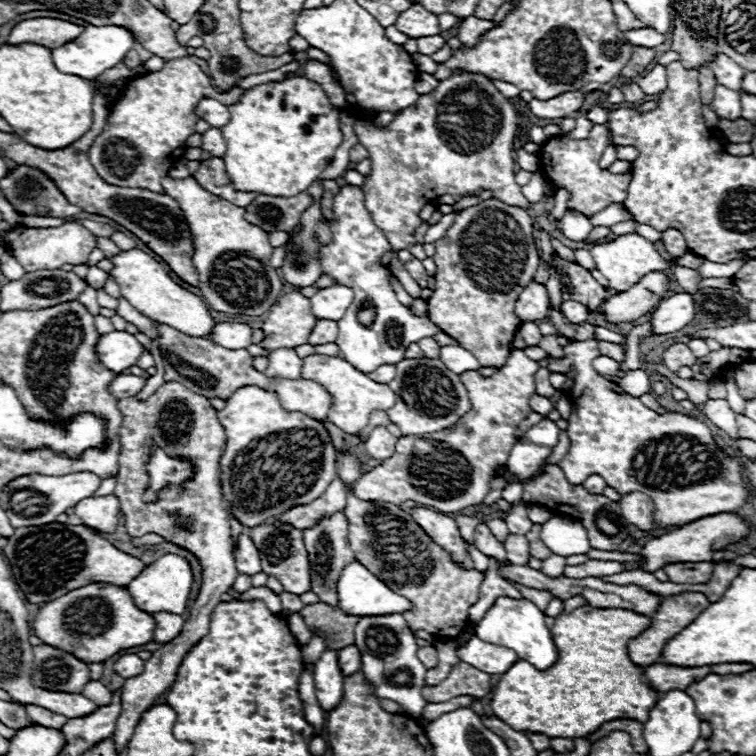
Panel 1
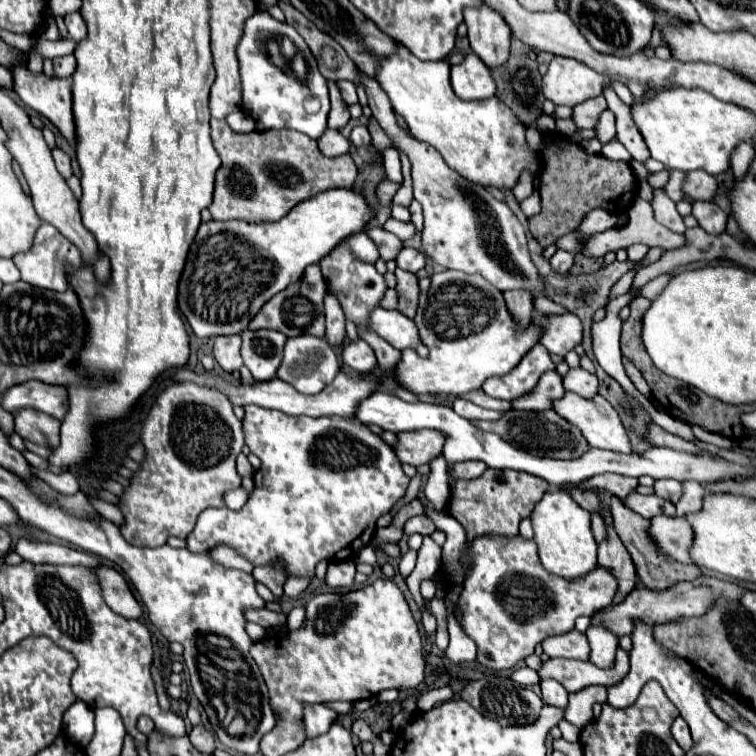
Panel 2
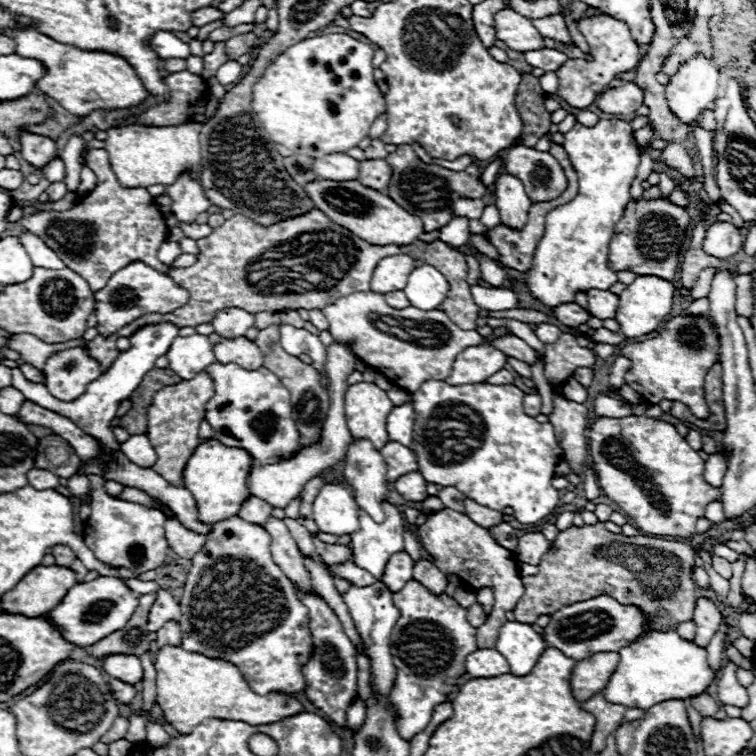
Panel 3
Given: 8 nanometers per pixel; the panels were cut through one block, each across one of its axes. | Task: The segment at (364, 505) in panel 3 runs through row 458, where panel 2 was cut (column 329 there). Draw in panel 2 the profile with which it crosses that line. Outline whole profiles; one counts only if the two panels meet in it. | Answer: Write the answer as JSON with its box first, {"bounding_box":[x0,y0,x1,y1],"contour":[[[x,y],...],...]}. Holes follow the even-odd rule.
{"bounding_box":[276,336,340,394],"contour":[[[296,336],[296,338],[288,338],[286,340],[284,360],[282,360],[276,376],[280,380],[288,382],[290,386],[294,386],[302,394],[318,394],[324,386],[328,386],[336,378],[338,372],[340,372],[338,358],[334,354],[332,346],[324,338],[316,338],[316,336]]]}

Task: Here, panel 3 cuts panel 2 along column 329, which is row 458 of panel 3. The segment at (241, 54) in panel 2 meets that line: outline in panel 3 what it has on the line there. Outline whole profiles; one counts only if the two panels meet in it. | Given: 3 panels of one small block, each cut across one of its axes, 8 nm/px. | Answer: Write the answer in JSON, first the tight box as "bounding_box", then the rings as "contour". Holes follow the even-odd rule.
{"bounding_box":[12,324,178,476],"contour":[[[152,324],[152,326],[140,328],[136,334],[130,336],[132,348],[126,350],[126,352],[120,352],[120,356],[114,360],[112,368],[108,372],[104,372],[98,380],[88,384],[88,390],[80,398],[76,398],[72,402],[62,402],[62,400],[52,398],[50,392],[44,388],[44,384],[32,384],[32,382],[24,380],[24,376],[22,376],[22,372],[18,368],[12,368],[12,386],[16,390],[20,390],[28,400],[34,400],[36,404],[40,404],[40,406],[44,406],[48,410],[54,410],[54,412],[60,412],[60,414],[68,416],[78,428],[84,428],[84,432],[96,436],[96,440],[100,440],[100,444],[104,444],[104,452],[102,452],[100,460],[82,462],[82,468],[76,474],[104,476],[104,464],[110,462],[110,452],[120,450],[120,442],[116,442],[116,438],[112,434],[112,426],[110,426],[112,418],[116,416],[116,410],[118,410],[120,402],[124,398],[130,398],[130,394],[140,386],[144,374],[154,368],[154,360],[168,352],[168,346],[172,344],[172,340],[176,336],[178,336],[178,328],[174,324]]]}

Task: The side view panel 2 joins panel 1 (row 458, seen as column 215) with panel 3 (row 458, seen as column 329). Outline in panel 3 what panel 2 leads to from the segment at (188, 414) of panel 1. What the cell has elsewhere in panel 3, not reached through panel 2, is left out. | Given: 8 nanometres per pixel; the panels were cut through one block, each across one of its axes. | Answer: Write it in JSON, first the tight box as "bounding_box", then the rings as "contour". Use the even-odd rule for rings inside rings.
{"bounding_box":[146,372,214,486],"contour":[[[200,372],[200,376],[192,380],[182,380],[180,384],[166,386],[160,392],[156,392],[148,408],[146,436],[158,456],[152,470],[164,476],[164,480],[168,480],[172,486],[182,486],[182,478],[184,478],[182,472],[188,464],[188,458],[202,442],[198,436],[198,426],[204,420],[204,406],[212,396],[214,396],[214,386],[210,376],[206,372]]]}

